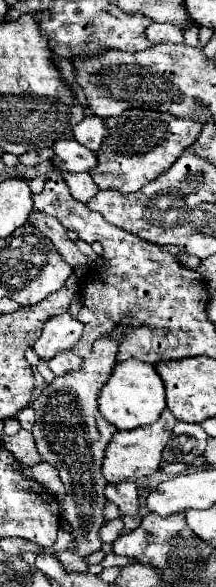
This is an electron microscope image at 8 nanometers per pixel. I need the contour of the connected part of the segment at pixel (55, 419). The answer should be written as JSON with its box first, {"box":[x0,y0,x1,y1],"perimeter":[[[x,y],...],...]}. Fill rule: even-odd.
{"box":[31,317,135,571],"perimeter":[[[121,317],[121,321],[113,327],[111,333],[101,335],[93,343],[93,353],[83,359],[79,369],[69,371],[63,377],[55,377],[51,383],[47,383],[31,407],[35,409],[37,421],[33,425],[33,437],[39,449],[39,455],[43,461],[53,465],[61,481],[65,485],[67,497],[63,499],[61,517],[73,525],[73,537],[75,537],[75,549],[77,553],[61,553],[61,563],[73,571],[87,571],[87,563],[83,561],[85,555],[101,549],[101,539],[97,531],[103,525],[103,505],[105,505],[105,477],[101,473],[105,449],[117,429],[109,425],[97,411],[97,393],[101,385],[107,381],[111,369],[117,363],[117,347],[121,345],[127,329],[135,325],[133,317]]]}

